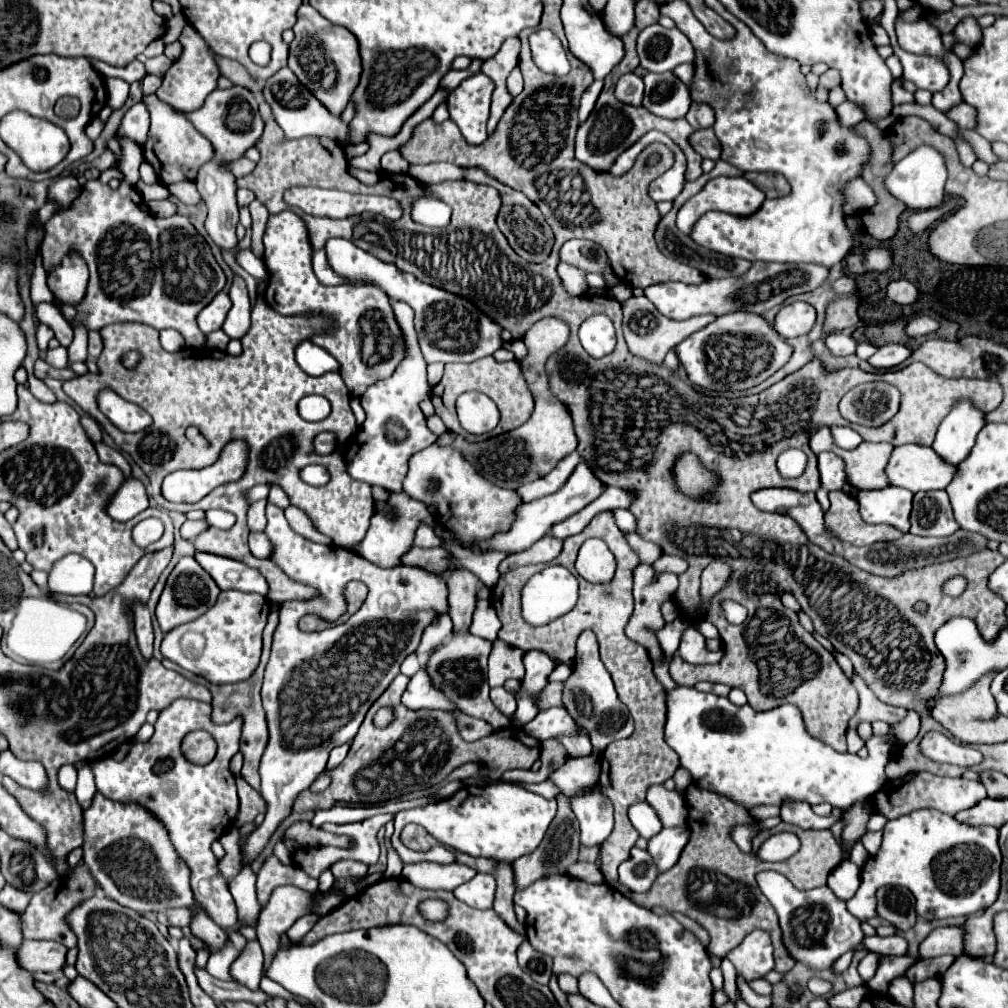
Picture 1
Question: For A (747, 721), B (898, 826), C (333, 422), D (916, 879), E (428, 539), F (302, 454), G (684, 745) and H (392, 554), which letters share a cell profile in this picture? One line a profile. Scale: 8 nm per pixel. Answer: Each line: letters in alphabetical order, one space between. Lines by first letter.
A G
B D
C F
E
H

